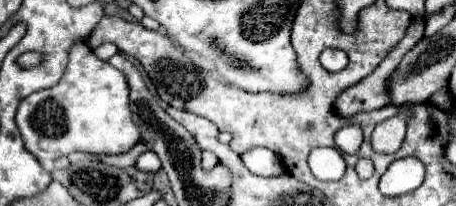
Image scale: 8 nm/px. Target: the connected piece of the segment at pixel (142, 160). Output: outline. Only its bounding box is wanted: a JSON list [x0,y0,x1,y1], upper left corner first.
[137,152,161,172]

